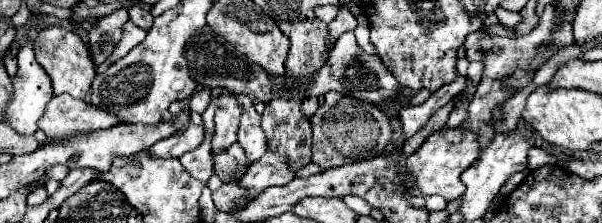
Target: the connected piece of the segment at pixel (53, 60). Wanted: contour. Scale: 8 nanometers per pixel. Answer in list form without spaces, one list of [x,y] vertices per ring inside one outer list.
[[[48,26],[42,28],[38,32],[38,40],[34,42],[34,52],[36,52],[36,60],[40,62],[40,66],[48,72],[48,76],[52,78],[52,86],[54,86],[54,94],[70,94],[74,98],[84,98],[90,90],[90,84],[96,76],[96,66],[92,62],[92,56],[86,48],[86,44],[80,40],[80,36],[76,32],[72,32],[66,26]]]

